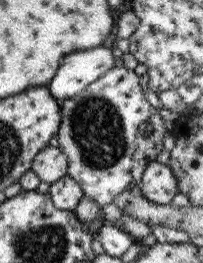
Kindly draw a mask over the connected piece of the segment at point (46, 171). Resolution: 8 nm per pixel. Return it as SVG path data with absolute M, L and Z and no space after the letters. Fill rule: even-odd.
M49 145L36 154L31 169L43 182L51 184L68 174L68 160L59 147Z

